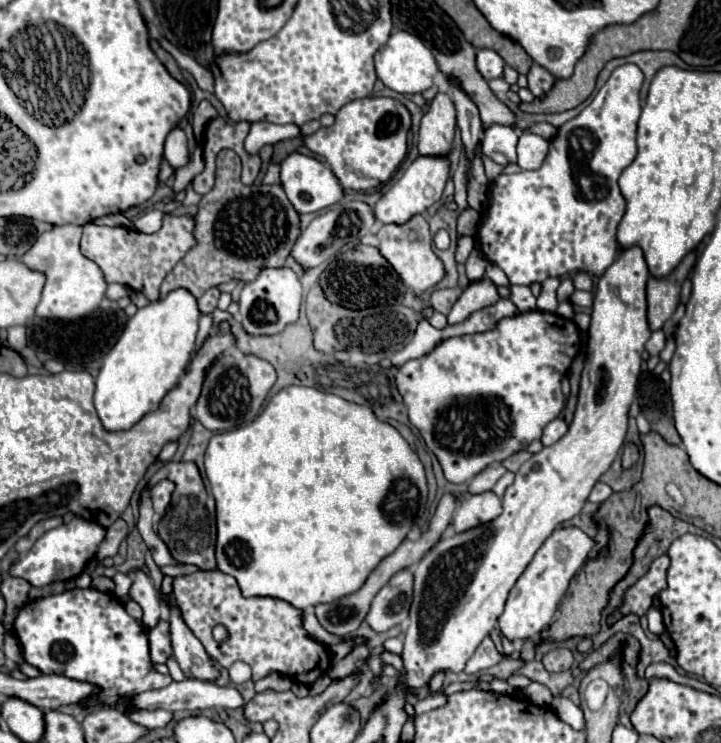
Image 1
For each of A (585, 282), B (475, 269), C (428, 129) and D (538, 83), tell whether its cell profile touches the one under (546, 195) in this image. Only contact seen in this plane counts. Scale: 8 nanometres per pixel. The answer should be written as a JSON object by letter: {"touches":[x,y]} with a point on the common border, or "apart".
{"A":{"touches":[584,271]},"B":{"touches":[482,253]},"C":"apart","D":"apart"}

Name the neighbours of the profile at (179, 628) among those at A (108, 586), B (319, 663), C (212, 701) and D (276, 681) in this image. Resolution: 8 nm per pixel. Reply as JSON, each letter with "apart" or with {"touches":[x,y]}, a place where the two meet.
{"A":"apart","B":{"touches":[193,634]},"C":{"touches":[198,679]},"D":"apart"}

